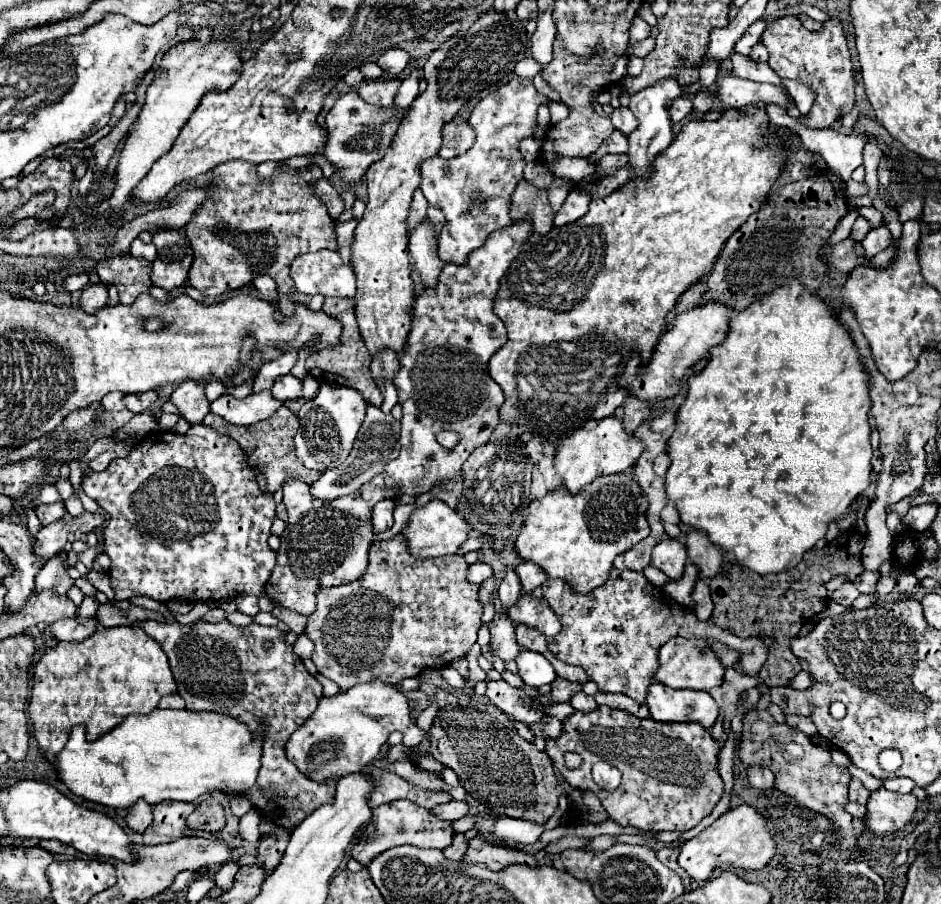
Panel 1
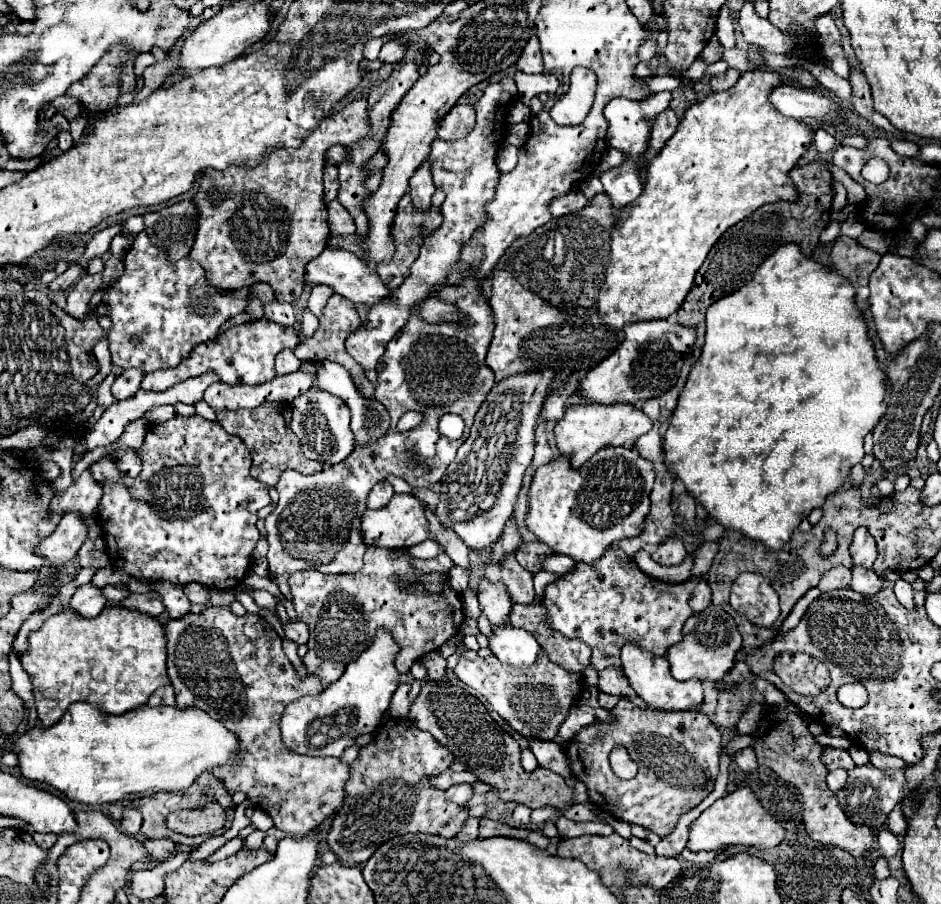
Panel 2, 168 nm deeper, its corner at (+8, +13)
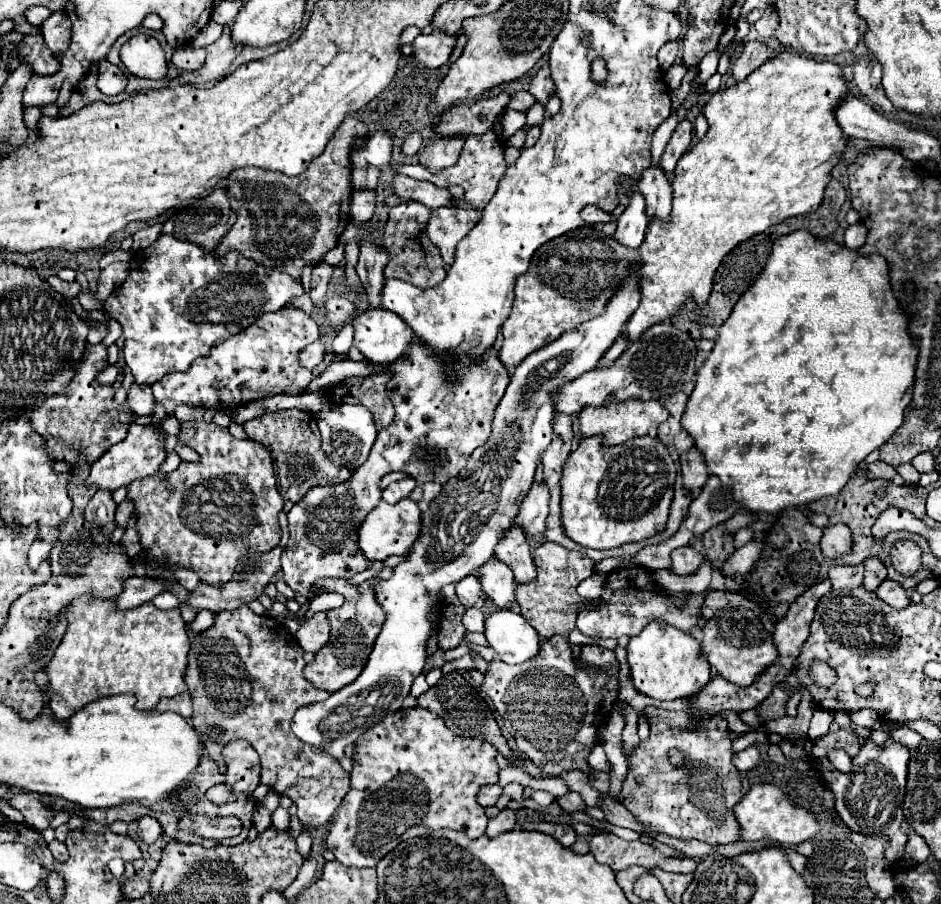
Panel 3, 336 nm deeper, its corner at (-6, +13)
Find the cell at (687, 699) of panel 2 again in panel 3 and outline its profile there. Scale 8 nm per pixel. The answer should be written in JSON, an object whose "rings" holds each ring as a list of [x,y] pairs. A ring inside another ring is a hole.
{"rings":[[[650,622],[638,636],[630,638],[628,664],[632,670],[632,684],[640,694],[656,700],[676,700],[692,696],[710,680],[710,664],[702,654],[700,642],[666,622]]]}

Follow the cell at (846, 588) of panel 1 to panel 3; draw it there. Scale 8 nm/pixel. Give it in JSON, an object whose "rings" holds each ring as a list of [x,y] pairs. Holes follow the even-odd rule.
{"rings":[[[864,564],[856,566],[832,566],[828,578],[832,580],[832,588],[858,588],[862,586]]]}

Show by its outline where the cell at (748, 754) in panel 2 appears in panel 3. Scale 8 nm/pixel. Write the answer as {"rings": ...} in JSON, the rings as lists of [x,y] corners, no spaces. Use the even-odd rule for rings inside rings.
{"rings":[[[750,746],[750,748],[734,754],[732,762],[734,762],[734,766],[736,766],[740,772],[744,772],[744,770],[752,770],[752,768],[758,764],[758,758],[760,758],[758,748],[756,748],[756,746]]]}

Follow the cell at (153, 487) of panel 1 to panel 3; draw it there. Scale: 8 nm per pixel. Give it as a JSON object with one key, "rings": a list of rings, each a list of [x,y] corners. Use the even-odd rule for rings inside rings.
{"rings":[[[182,422],[178,438],[200,454],[196,462],[182,462],[170,474],[156,472],[146,480],[128,486],[128,498],[138,508],[140,544],[166,564],[194,570],[202,582],[226,584],[234,576],[236,564],[242,556],[264,554],[280,542],[278,514],[284,508],[284,500],[276,488],[274,464],[270,452],[262,444],[236,440],[228,428],[220,428],[214,422]]]}

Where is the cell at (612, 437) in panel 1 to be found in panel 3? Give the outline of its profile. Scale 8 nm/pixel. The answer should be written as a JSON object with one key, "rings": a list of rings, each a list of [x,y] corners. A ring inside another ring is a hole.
{"rings":[[[608,400],[604,406],[588,406],[580,412],[580,432],[584,436],[604,436],[606,446],[622,444],[636,436],[646,436],[668,418],[668,410],[658,400]]]}

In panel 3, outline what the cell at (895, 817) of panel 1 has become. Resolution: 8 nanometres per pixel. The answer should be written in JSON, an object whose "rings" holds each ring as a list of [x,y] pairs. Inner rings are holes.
{"rings":[[[888,738],[884,744],[876,744],[872,740],[864,742],[860,752],[852,758],[850,772],[838,772],[830,762],[824,758],[822,774],[834,794],[834,808],[840,820],[854,832],[868,834],[868,836],[886,836],[890,840],[884,858],[894,862],[902,858],[906,848],[906,832],[902,830],[904,814],[902,814],[902,800],[906,794],[906,768],[908,768],[910,752],[902,742]]]}

